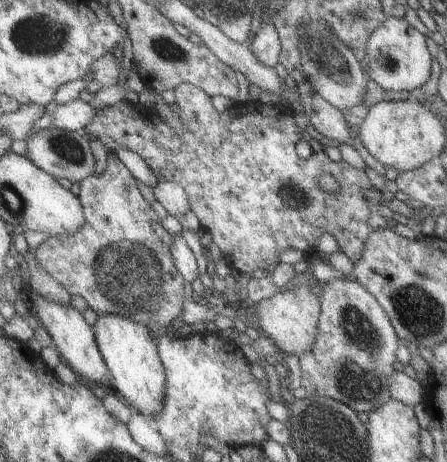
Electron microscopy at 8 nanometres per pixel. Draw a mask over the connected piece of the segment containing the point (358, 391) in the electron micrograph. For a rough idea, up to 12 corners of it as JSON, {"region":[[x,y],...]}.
{"region":[[349,276],[318,291],[306,397],[370,413],[392,399],[400,339]]}

